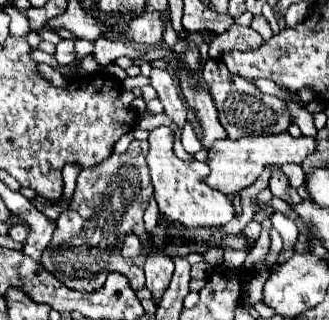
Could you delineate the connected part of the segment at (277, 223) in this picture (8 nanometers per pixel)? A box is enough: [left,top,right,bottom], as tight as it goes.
[271,212,299,264]

